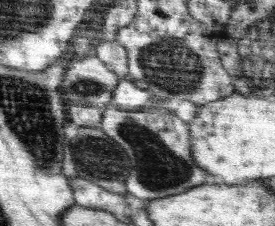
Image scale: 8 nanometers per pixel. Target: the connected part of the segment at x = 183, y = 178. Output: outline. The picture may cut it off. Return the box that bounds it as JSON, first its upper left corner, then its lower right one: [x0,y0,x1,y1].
[101,104,212,201]

